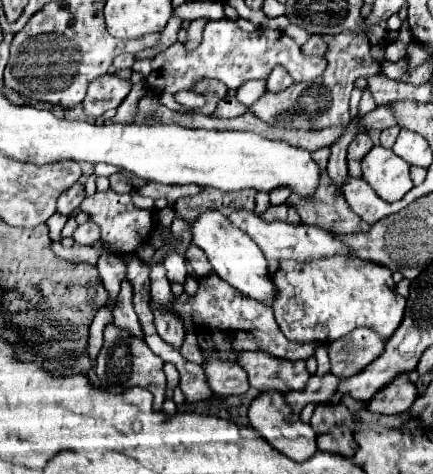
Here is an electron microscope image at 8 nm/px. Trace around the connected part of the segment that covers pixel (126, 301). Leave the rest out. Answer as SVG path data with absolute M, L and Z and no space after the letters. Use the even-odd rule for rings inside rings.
M122 281L122 291L118 295L118 305L114 309L114 325L118 329L130 331L130 335L138 335L138 339L144 339L142 325L140 325L140 321L136 317L134 305L130 303L132 301L132 289L130 289L128 281ZM122 291L126 291L126 293L122 293Z

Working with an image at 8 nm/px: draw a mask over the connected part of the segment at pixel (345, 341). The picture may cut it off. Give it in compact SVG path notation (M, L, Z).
M356 329L350 335L328 345L328 357L332 373L338 377L352 377L360 373L368 363L380 357L384 351L382 339L372 329Z

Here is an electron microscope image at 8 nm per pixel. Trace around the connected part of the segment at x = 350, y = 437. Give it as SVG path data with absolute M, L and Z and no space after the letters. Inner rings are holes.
M346 429L344 435L340 435L338 431L332 431L328 435L318 435L318 449L326 451L326 453L334 453L334 455L342 455L342 457L354 457L356 451L356 443L354 443L354 433L350 429Z

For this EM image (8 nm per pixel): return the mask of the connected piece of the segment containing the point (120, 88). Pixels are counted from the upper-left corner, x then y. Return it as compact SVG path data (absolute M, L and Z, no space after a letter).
M102 75L98 79L94 79L88 87L86 99L82 101L84 113L92 119L100 117L102 113L106 113L108 109L116 109L124 97L128 95L132 83L118 79L116 75Z

